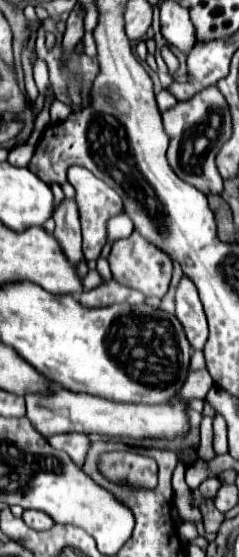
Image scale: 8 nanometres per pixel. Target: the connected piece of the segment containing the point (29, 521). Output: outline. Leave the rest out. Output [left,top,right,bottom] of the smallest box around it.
[23,510,55,530]

